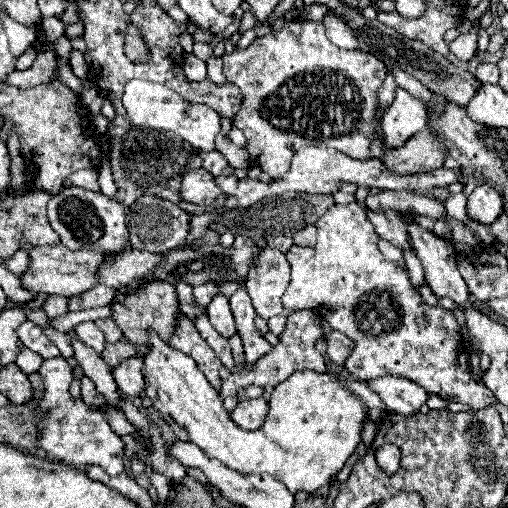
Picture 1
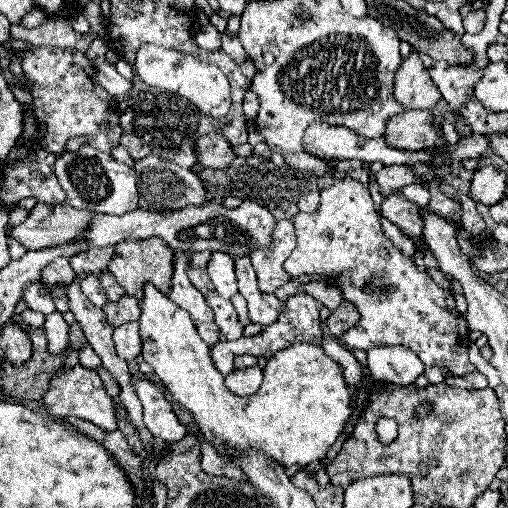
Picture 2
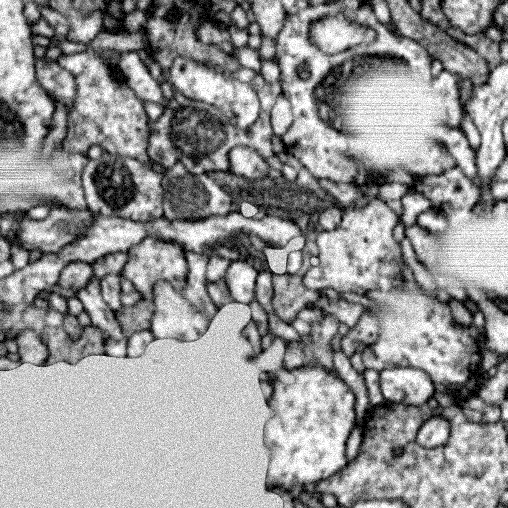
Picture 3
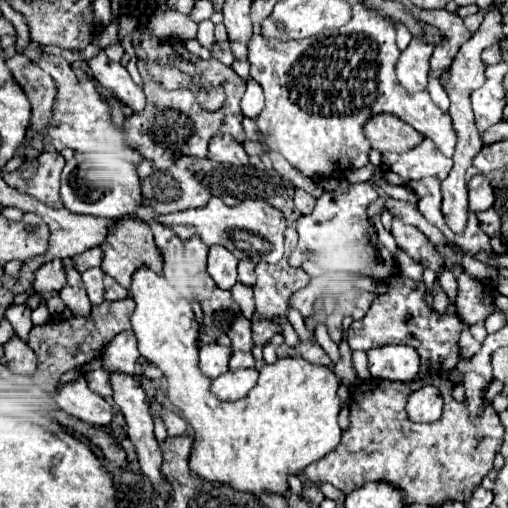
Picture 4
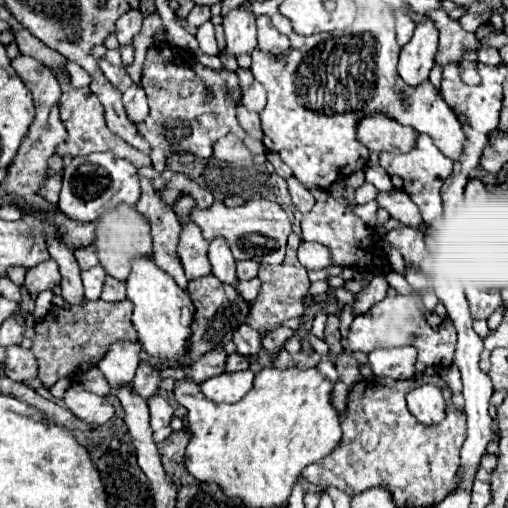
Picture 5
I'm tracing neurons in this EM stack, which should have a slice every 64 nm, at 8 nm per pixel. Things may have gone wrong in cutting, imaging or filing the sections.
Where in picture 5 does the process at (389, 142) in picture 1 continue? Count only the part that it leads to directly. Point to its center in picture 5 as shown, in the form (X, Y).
(417, 59)

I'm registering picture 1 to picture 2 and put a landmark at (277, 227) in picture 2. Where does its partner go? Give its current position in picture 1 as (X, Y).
(272, 259)

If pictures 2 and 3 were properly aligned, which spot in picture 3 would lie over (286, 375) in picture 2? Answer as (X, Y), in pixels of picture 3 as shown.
(298, 391)

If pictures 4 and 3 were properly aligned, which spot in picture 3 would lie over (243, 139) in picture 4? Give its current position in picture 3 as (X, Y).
(270, 152)

